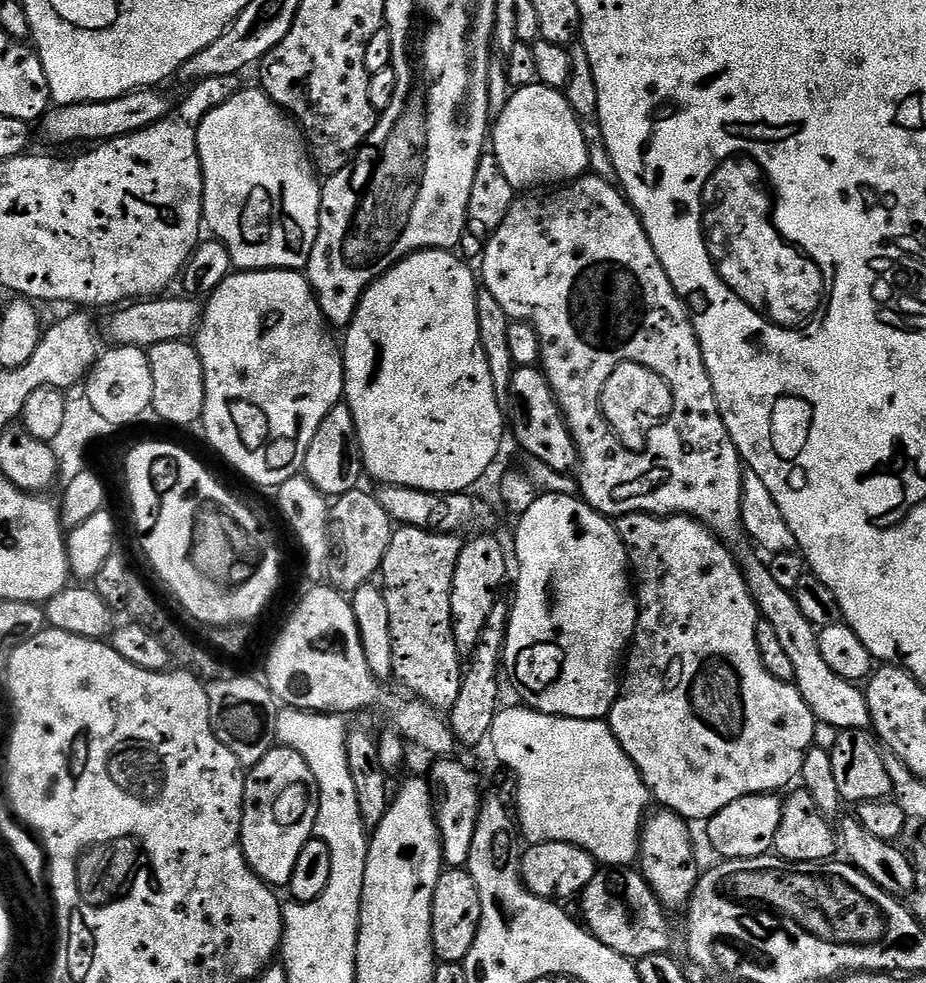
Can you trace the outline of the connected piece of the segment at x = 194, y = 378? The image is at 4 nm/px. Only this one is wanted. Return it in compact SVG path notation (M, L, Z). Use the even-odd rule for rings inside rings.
M175 340L174 342L158 342L158 346L147 349L150 362L150 374L154 374L154 398L151 411L157 412L168 424L196 424L201 423L206 402L206 382L202 370L202 358L196 352L195 343L188 340Z

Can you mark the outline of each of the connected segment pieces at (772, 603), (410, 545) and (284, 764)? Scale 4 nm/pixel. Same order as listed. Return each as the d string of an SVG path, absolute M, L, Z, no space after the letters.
M752 560L743 565L744 577L748 583L750 594L756 602L763 619L774 626L774 634L778 634L790 662L794 665L796 689L802 694L806 706L816 715L821 724L829 724L838 730L845 728L868 728L872 723L868 709L868 697L860 692L855 683L846 678L838 678L826 661L822 659L822 650L818 650L818 628L807 620L807 616L799 608L799 603L791 591L783 589L775 581L773 569L767 563L759 564Z
M397 527L379 570L379 575L384 576L382 591L389 606L395 679L400 679L417 701L436 710L451 710L458 702L465 674L462 654L454 642L450 610L454 570L462 547L460 538L428 528Z
M275 746L244 778L244 813L240 845L246 862L269 886L287 886L302 846L313 839L320 805L318 781L306 759L292 748Z

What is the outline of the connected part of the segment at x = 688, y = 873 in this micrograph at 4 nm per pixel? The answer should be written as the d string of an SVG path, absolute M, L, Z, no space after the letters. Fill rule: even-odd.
M656 810L645 819L640 829L640 855L638 871L644 881L652 887L665 909L687 909L688 900L700 881L702 865L696 861L696 848L692 845L689 821L676 812Z

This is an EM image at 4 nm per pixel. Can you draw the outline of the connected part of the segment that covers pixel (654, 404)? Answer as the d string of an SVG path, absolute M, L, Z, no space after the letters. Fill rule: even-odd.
M620 363L606 380L600 395L600 413L614 430L624 448L642 452L653 428L664 423L673 412L673 392L661 375L640 363Z

